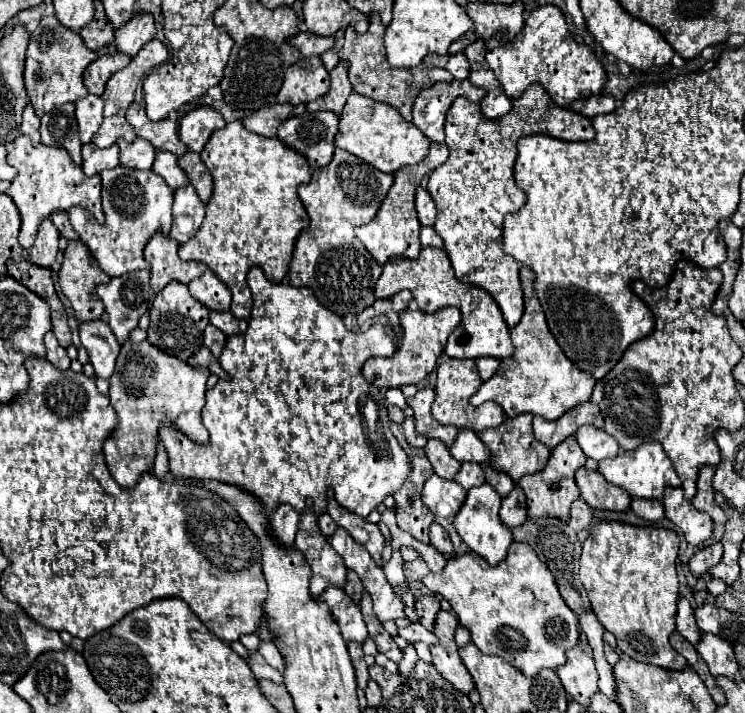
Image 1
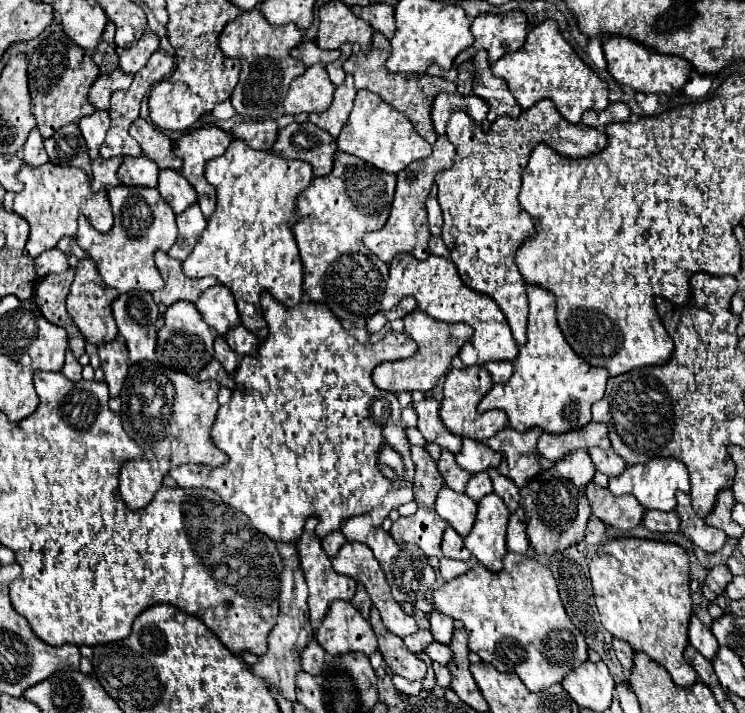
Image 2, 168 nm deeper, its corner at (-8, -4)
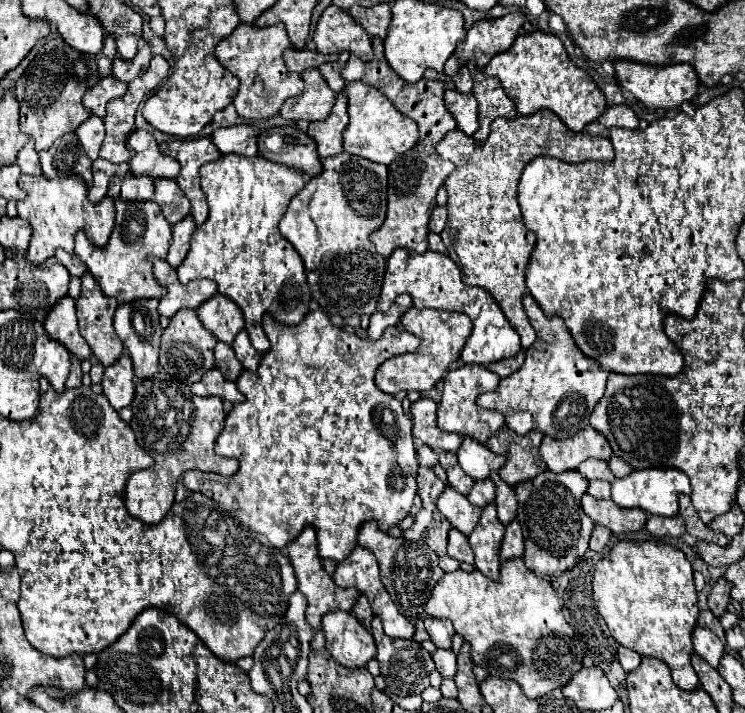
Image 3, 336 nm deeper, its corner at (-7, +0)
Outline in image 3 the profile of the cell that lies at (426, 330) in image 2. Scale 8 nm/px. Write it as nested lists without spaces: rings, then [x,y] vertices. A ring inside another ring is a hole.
[[[409,308],[409,312],[405,312],[401,316],[401,324],[407,332],[413,332],[415,336],[419,336],[421,344],[413,354],[393,356],[393,358],[385,360],[377,368],[375,384],[381,392],[391,394],[391,396],[395,396],[401,390],[427,392],[445,376],[449,364],[459,360],[459,352],[465,346],[465,340],[469,338],[473,324],[465,314],[433,312],[433,310],[417,310],[417,308]]]

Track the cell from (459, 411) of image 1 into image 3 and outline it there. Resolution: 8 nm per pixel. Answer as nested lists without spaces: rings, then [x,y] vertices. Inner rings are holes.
[[[465,364],[461,368],[449,370],[445,380],[443,380],[443,396],[441,404],[437,410],[437,426],[445,432],[455,432],[459,436],[469,436],[481,444],[485,444],[501,426],[503,426],[503,416],[497,410],[481,410],[477,408],[475,400],[483,392],[491,392],[499,386],[497,374],[493,374],[487,366],[479,364]]]

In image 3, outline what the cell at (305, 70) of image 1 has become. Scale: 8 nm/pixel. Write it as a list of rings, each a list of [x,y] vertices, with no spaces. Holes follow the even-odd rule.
[[[315,68],[301,72],[301,78],[305,82],[305,92],[297,98],[287,98],[279,114],[291,122],[325,120],[335,104],[335,94],[325,84],[325,80],[321,80],[319,70]]]

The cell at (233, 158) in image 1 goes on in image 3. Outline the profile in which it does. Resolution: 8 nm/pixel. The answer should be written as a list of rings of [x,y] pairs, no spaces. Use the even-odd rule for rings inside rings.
[[[221,156],[217,162],[209,162],[199,170],[201,176],[201,190],[207,196],[209,204],[209,218],[203,226],[199,226],[191,236],[191,248],[177,268],[179,282],[189,284],[195,278],[209,278],[215,280],[219,292],[231,298],[245,316],[245,330],[249,332],[251,344],[259,354],[269,352],[267,336],[263,332],[263,316],[269,314],[275,322],[297,326],[305,314],[309,312],[311,292],[305,278],[303,260],[299,258],[297,250],[281,236],[279,220],[287,212],[291,198],[305,186],[305,174],[285,168],[285,164],[277,164],[265,160],[263,156],[243,158],[243,156]]]

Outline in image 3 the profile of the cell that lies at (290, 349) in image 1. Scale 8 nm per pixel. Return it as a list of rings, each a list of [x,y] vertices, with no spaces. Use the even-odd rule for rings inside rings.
[[[311,310],[305,320],[297,326],[285,326],[285,324],[277,324],[277,322],[271,322],[271,318],[265,320],[265,334],[271,342],[271,348],[269,352],[263,356],[261,364],[259,364],[259,370],[257,374],[247,374],[243,372],[241,378],[237,380],[237,388],[241,390],[241,394],[245,396],[245,402],[241,404],[235,404],[233,410],[227,414],[227,420],[225,420],[225,432],[221,432],[221,436],[217,438],[217,444],[215,444],[215,450],[219,456],[233,456],[239,460],[239,470],[237,470],[237,476],[233,476],[233,480],[229,480],[227,476],[221,476],[220,474],[201,472],[198,470],[188,470],[183,476],[183,484],[191,490],[191,492],[201,492],[205,496],[209,496],[211,500],[215,500],[225,512],[229,512],[231,516],[239,518],[245,526],[249,526],[251,530],[263,534],[269,538],[269,542],[283,550],[289,542],[293,542],[299,532],[305,528],[305,526],[313,526],[315,532],[317,532],[317,548],[319,548],[319,556],[321,560],[335,560],[335,562],[341,562],[345,560],[353,548],[357,546],[357,530],[369,522],[369,520],[375,520],[379,522],[379,528],[383,532],[389,532],[391,528],[395,528],[407,514],[409,514],[409,508],[413,504],[413,498],[415,498],[415,492],[417,492],[417,484],[415,484],[415,478],[417,478],[417,468],[419,468],[419,462],[417,462],[417,452],[415,452],[415,446],[413,446],[413,436],[411,436],[411,428],[413,428],[413,418],[407,416],[401,408],[401,402],[395,398],[395,396],[389,396],[389,394],[383,394],[375,384],[373,384],[373,376],[375,376],[375,370],[379,368],[381,362],[385,362],[387,358],[393,358],[397,354],[407,354],[407,352],[415,352],[417,346],[419,346],[419,338],[399,326],[391,326],[383,332],[383,336],[379,340],[365,340],[365,338],[359,338],[355,334],[347,334],[343,332],[341,328],[333,326],[327,318],[327,314],[323,310]]]

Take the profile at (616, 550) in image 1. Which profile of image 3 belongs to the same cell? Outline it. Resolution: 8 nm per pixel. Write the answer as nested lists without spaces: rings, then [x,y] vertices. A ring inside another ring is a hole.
[[[621,540],[593,574],[593,600],[611,636],[625,648],[663,660],[681,690],[695,690],[699,678],[691,666],[691,632],[697,626],[697,592],[693,568],[685,554],[661,542]]]

